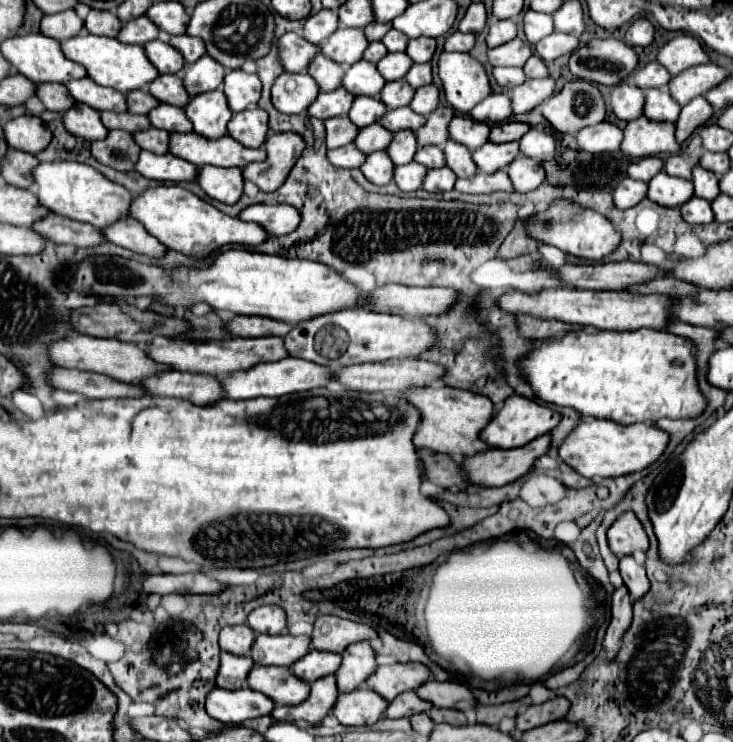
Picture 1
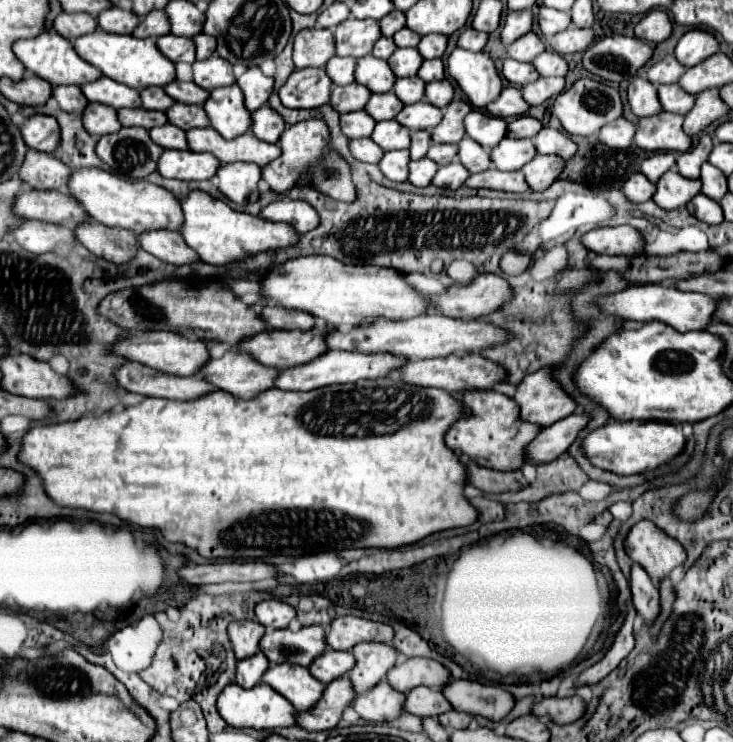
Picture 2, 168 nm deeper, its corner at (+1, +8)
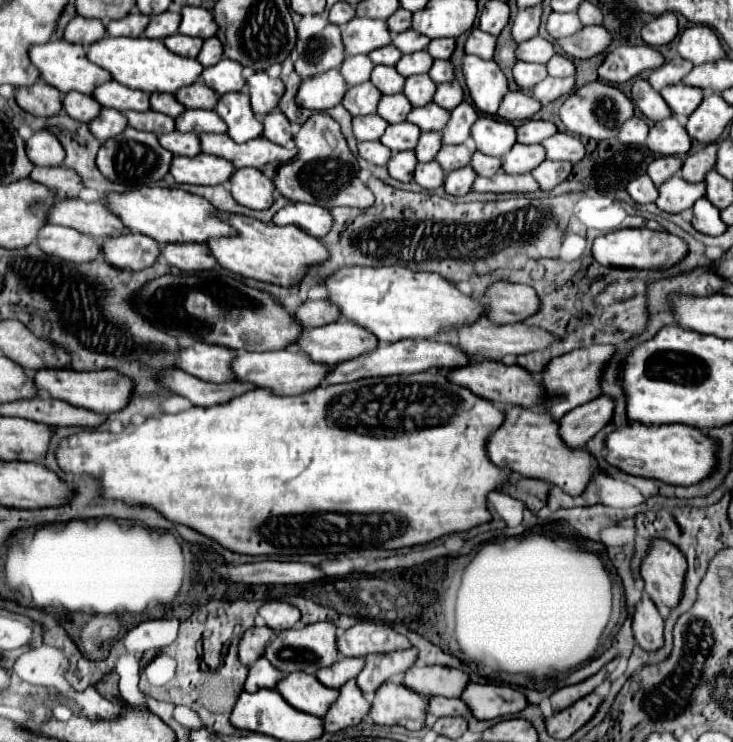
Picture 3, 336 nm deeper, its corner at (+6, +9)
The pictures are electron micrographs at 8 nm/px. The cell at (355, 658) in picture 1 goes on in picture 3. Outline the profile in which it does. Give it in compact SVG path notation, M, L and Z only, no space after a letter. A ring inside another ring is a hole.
M415 647L405 649L405 651L393 651L385 655L369 655L365 659L365 669L357 677L359 689L371 697L387 679L395 675L405 675L407 669L413 667L417 661L419 651Z

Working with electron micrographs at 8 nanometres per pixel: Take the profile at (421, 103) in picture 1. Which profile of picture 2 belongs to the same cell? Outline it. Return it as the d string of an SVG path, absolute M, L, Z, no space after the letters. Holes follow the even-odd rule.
M436 80L436 82L428 82L424 88L424 100L430 102L432 106L446 106L446 102L450 102L450 98L454 96L454 88L448 80Z

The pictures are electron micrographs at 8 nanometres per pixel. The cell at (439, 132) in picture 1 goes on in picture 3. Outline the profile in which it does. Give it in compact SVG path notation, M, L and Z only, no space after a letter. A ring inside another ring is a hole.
M461 103L451 111L449 125L441 131L443 133L443 143L447 145L459 145L465 143L471 137L471 125L477 121L479 113L473 105Z

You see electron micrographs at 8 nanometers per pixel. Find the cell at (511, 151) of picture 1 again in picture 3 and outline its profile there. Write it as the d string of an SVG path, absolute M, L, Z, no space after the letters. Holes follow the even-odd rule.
M517 143L505 157L503 157L503 171L519 175L533 171L541 161L545 161L545 147L543 145L521 145Z

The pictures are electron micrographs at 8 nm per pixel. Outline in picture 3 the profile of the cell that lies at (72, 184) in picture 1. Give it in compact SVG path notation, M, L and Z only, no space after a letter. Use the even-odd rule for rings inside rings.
M139 187L129 193L111 193L105 205L121 217L121 221L135 233L143 233L155 239L159 245L165 243L207 243L215 237L231 237L235 229L217 217L217 207L207 199L187 193L183 189L165 187Z

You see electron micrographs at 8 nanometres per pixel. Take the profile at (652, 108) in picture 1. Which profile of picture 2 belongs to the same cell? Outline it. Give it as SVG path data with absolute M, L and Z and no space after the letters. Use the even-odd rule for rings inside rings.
M662 84L656 90L658 90L660 104L666 112L674 112L674 114L684 116L690 110L690 106L694 104L694 96L686 94L678 84Z

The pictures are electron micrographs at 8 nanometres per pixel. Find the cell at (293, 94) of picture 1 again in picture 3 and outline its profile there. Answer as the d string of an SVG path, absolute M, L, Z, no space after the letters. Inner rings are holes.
M327 71L311 79L303 79L297 103L305 109L313 111L327 111L343 101L343 95L347 91L347 83L339 71Z

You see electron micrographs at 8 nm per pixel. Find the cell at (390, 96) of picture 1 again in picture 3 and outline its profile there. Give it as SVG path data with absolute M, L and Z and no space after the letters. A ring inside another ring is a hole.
M413 75L407 77L403 93L411 101L413 107L423 107L433 101L433 95L437 91L437 85L427 77L427 75Z

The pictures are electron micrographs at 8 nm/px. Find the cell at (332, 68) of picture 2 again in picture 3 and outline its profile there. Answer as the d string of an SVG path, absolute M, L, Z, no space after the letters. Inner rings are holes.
M353 55L353 57L347 57L341 65L341 75L345 77L347 85L353 87L353 85L359 85L359 83L365 83L369 81L371 77L371 71L373 71L373 63L367 55Z

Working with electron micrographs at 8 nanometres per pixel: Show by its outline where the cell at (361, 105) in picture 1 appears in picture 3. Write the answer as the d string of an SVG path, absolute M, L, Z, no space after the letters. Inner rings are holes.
M397 93L397 95L383 95L381 101L379 101L379 107L377 107L377 113L389 121L391 125L393 123L403 123L409 115L409 99L403 95L403 93Z

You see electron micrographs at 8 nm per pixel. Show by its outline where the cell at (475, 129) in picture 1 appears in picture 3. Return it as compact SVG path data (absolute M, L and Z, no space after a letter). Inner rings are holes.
M481 115L471 129L471 137L477 151L491 157L503 157L517 143L517 129L497 117Z

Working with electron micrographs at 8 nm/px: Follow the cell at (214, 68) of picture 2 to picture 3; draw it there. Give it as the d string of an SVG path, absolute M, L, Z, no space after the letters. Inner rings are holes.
M221 59L217 65L207 67L201 77L203 77L203 83L219 95L225 95L229 91L241 91L245 87L243 65L239 65L233 59L231 61Z

